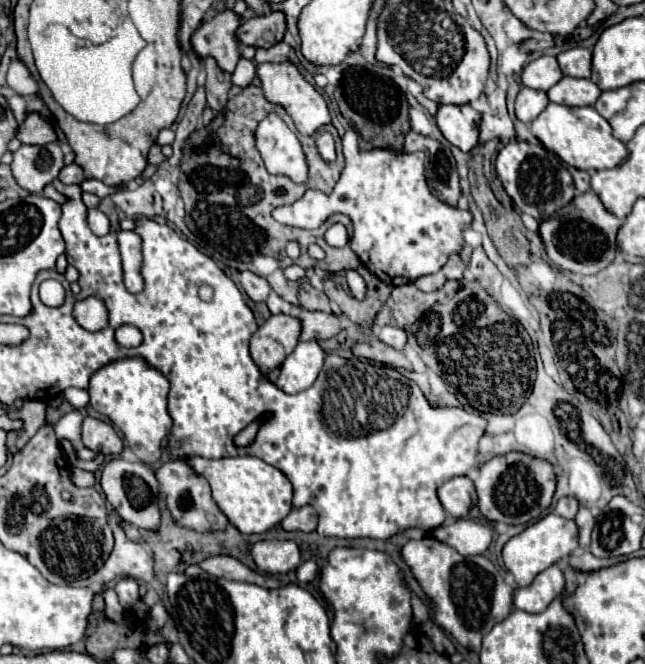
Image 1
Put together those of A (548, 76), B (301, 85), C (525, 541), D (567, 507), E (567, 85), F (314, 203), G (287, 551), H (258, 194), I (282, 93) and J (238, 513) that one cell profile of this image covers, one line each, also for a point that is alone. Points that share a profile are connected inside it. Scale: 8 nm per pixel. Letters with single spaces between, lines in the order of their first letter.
A
B I
C
D
E
F
G
H
J

